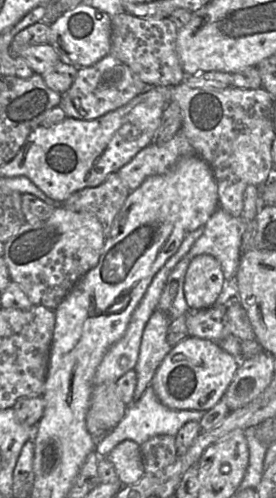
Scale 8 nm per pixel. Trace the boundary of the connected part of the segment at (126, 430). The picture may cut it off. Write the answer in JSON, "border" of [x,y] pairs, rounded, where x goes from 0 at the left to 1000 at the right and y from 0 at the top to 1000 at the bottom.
{"border":[[[540,771],[511,799],[464,815],[449,839],[428,853],[399,869],[355,882],[344,906],[362,918],[384,918],[413,898],[449,884],[478,884],[500,894],[514,894],[569,873],[634,876],[678,847],[721,847],[743,827],[717,823],[634,823],[605,817],[572,801],[551,773]]]}

